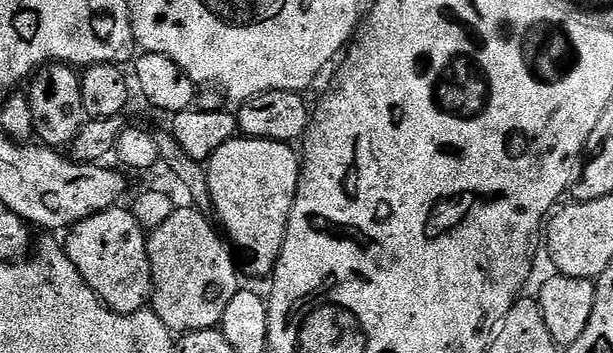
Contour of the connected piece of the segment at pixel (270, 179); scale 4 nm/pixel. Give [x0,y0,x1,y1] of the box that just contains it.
[206,135,301,278]

